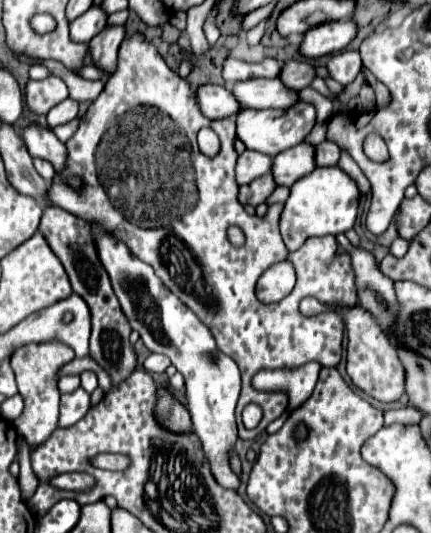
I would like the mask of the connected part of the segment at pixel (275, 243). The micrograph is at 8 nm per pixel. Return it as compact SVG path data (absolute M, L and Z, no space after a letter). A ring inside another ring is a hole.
M134 35L124 39L120 53L118 53L118 69L106 81L104 91L98 95L96 101L88 107L88 111L78 117L80 125L76 133L66 141L66 165L62 171L54 173L52 185L48 189L48 201L66 209L68 213L82 217L90 223L104 227L114 239L122 241L132 255L154 267L156 275L162 283L186 305L190 307L200 321L212 331L214 339L218 341L218 349L232 357L240 371L242 371L242 393L236 407L236 421L238 421L238 437L240 439L254 439L260 435L270 421L282 415L288 407L288 395L282 391L256 391L252 387L252 377L262 369L296 369L308 361L318 361L324 367L336 367L342 357L342 337L344 337L344 323L336 313L322 313L318 317L304 317L298 311L298 303L302 297L316 297L326 305L344 305L350 307L356 303L356 287L354 287L354 273L350 267L350 257L346 253L338 253L338 243L332 235L326 237L310 237L306 243L296 251L288 253L278 225L282 215L282 203L268 205L264 217L248 215L240 201L238 201L238 183L234 179L234 165L236 165L236 151L232 141L236 137L234 119L212 121L202 115L198 97L194 87L180 79L174 73L160 53L146 43L142 35ZM202 127L210 127L220 137L220 151L214 157L204 155L196 145L196 133ZM72 177L80 177L82 185L74 189L68 181ZM228 225L238 225L244 235L246 243L242 247L232 247L226 239ZM290 257L296 267L298 281L288 297L278 303L260 303L254 295L254 287L258 277L274 263ZM248 403L256 403L262 407L262 421L256 429L246 429L242 425L242 409Z

